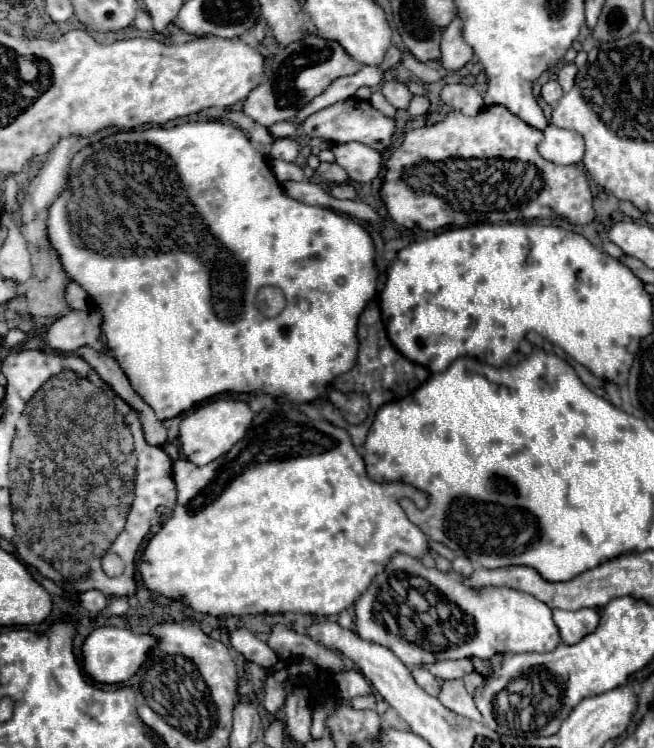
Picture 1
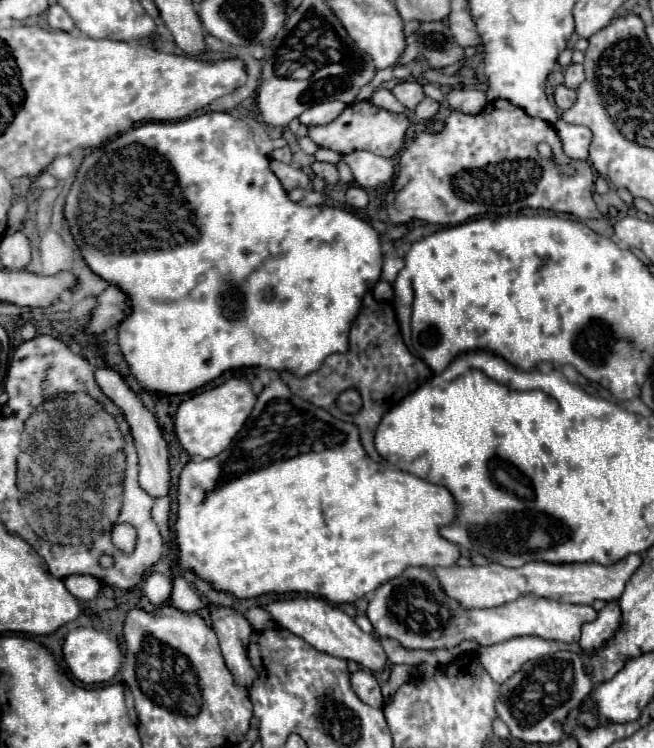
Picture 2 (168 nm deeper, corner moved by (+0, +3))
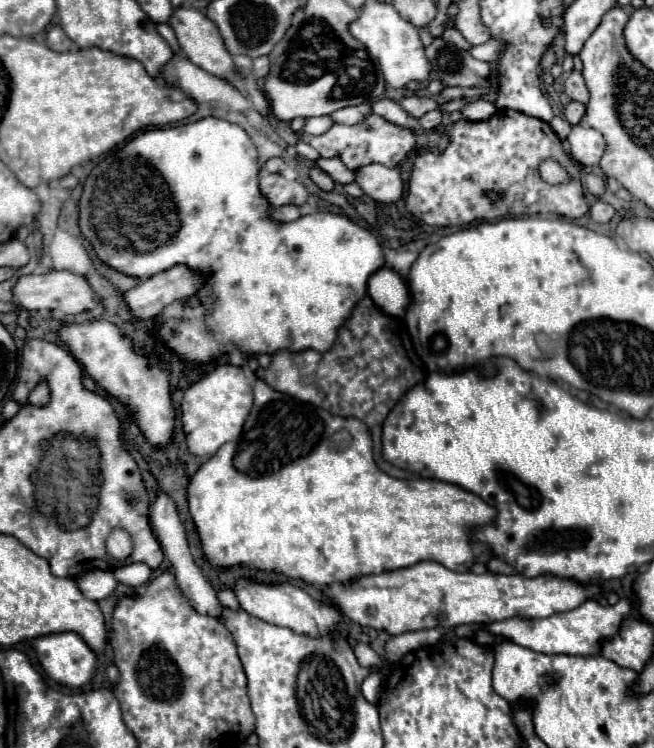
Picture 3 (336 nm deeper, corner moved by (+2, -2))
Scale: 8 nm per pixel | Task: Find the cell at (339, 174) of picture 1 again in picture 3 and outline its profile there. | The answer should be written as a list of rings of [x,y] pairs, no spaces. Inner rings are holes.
[[[312,168],[312,170],[310,170],[310,178],[312,178],[312,182],[314,182],[320,190],[324,190],[324,192],[332,192],[332,188],[334,188],[334,180],[332,180],[324,170],[320,170],[320,168]]]

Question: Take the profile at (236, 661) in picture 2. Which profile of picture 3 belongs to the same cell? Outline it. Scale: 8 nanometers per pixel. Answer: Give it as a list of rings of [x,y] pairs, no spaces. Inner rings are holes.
[[[160,492],[156,496],[156,500],[150,504],[150,522],[152,522],[152,528],[154,528],[154,534],[158,538],[158,542],[162,544],[162,550],[164,550],[164,556],[170,560],[172,568],[174,568],[174,574],[176,574],[176,580],[178,580],[178,586],[182,588],[182,592],[188,596],[190,604],[194,606],[196,612],[200,614],[208,614],[208,616],[214,616],[214,618],[220,618],[222,614],[222,606],[216,598],[216,592],[214,588],[210,586],[210,582],[204,578],[204,574],[200,572],[200,568],[194,564],[194,558],[190,554],[190,548],[188,548],[188,542],[186,542],[186,534],[184,534],[184,526],[180,522],[180,516],[176,512],[176,504],[170,500],[170,496],[166,496],[164,492]]]

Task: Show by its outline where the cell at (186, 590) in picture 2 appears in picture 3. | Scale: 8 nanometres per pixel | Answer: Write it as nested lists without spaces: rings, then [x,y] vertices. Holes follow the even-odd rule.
[[[134,562],[134,564],[122,564],[122,566],[116,566],[112,570],[112,574],[116,576],[118,582],[126,584],[126,586],[140,586],[140,584],[146,584],[152,576],[152,570],[146,566],[146,564],[140,564],[140,562]]]

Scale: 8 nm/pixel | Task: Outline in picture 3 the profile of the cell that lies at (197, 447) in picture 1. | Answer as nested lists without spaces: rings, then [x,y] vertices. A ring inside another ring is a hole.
[[[218,364],[186,390],[180,410],[188,450],[196,456],[212,456],[222,444],[232,442],[242,432],[252,410],[252,386],[248,384],[242,368],[238,370],[238,366],[232,364]]]

